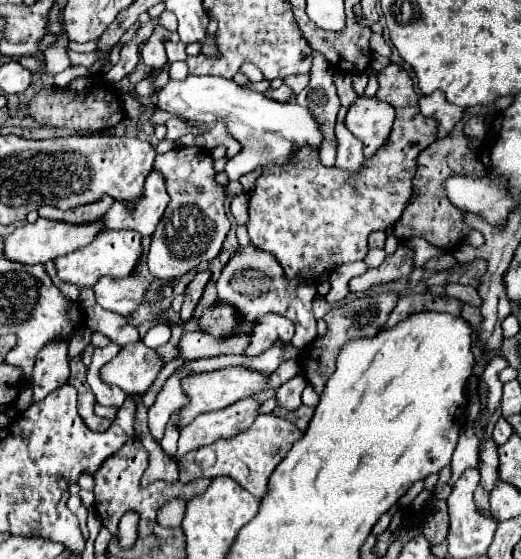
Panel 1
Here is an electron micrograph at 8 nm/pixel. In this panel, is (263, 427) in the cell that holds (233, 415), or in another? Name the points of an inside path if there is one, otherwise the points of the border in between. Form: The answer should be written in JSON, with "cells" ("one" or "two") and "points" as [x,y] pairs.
{"cells":"two","points":[[176,458],[182,457],[190,450],[210,445],[212,442],[222,438],[231,438],[247,430],[259,415]]}

